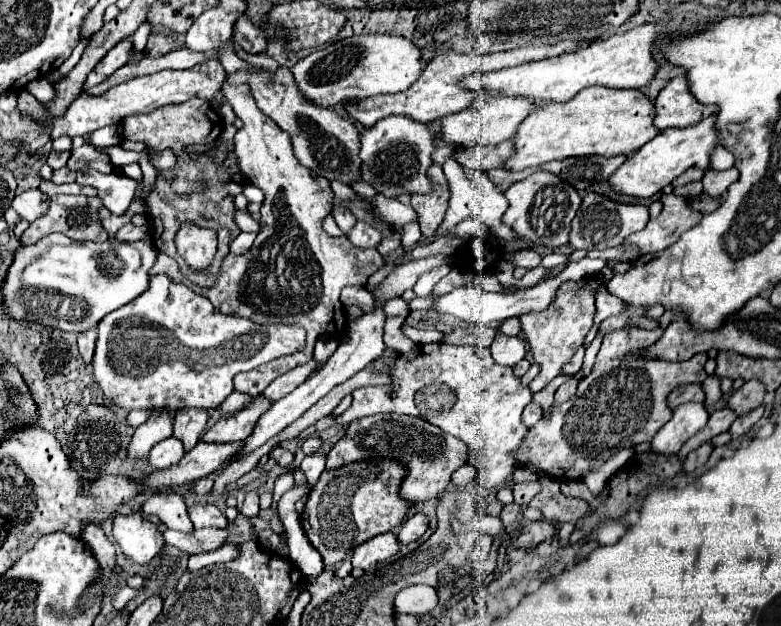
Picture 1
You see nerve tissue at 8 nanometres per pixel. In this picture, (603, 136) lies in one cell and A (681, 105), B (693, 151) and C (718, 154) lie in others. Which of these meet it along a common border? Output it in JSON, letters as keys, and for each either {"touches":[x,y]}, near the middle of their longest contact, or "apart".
{"A":{"touches":[653,118]},"B":{"touches":[645,143]},"C":"apart"}

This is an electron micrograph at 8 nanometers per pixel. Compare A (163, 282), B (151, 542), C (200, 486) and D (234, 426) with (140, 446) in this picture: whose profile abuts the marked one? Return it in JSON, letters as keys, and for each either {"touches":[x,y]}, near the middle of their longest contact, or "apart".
{"A":{"touches":[164,408]},"B":"apart","C":"apart","D":"apart"}

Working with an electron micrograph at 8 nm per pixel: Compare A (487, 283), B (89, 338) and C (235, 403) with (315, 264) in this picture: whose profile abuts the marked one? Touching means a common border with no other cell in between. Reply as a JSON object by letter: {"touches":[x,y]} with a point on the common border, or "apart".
{"A":"apart","B":"apart","C":{"touches":[243,393]}}

